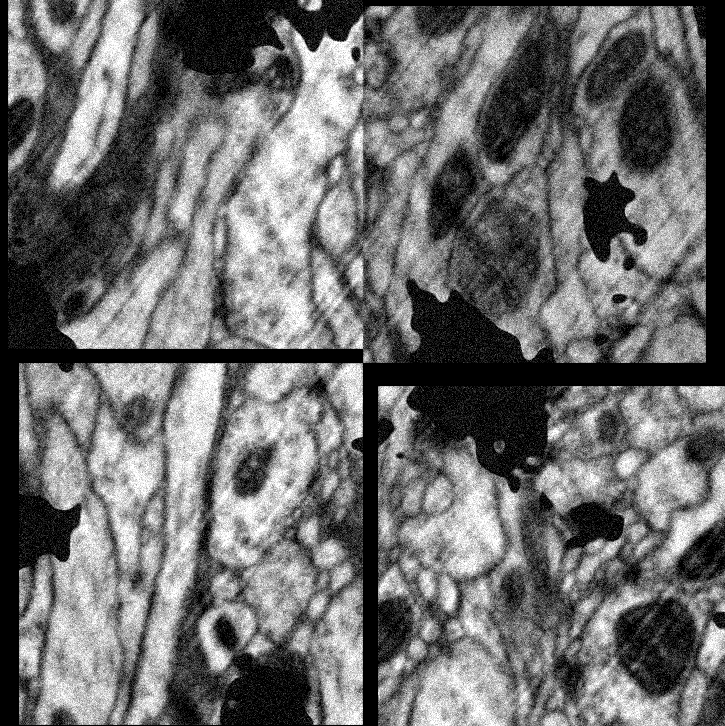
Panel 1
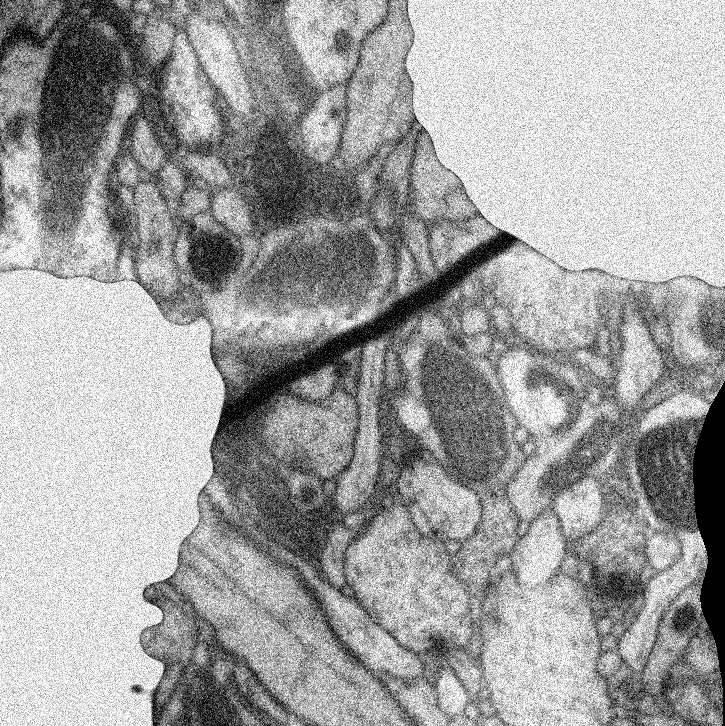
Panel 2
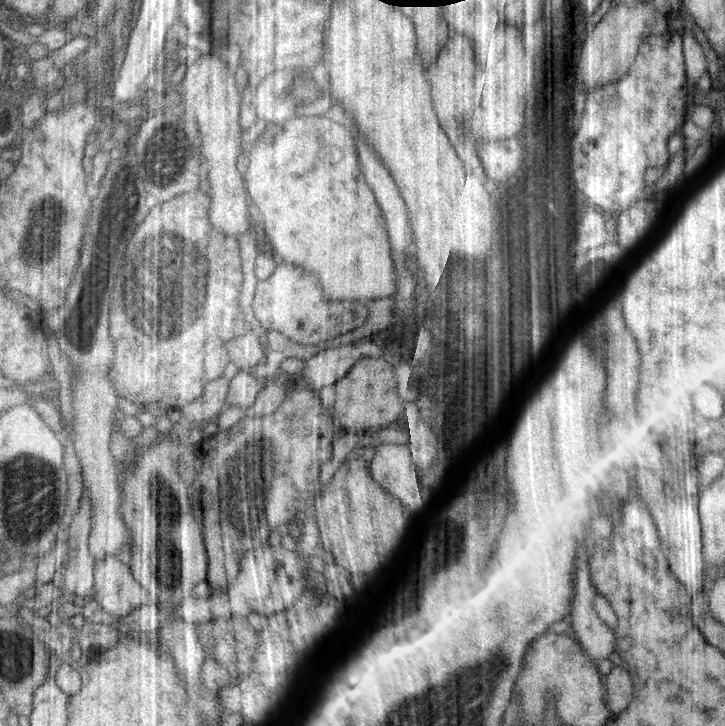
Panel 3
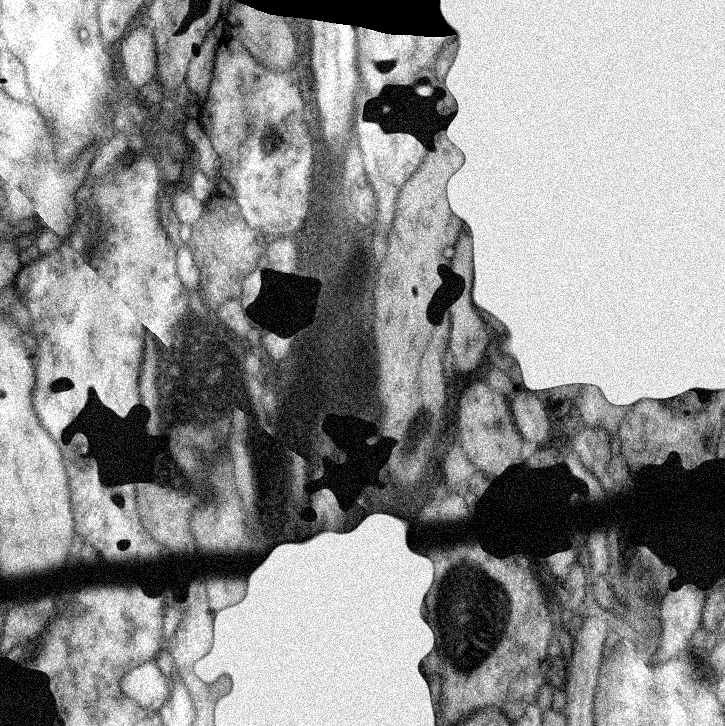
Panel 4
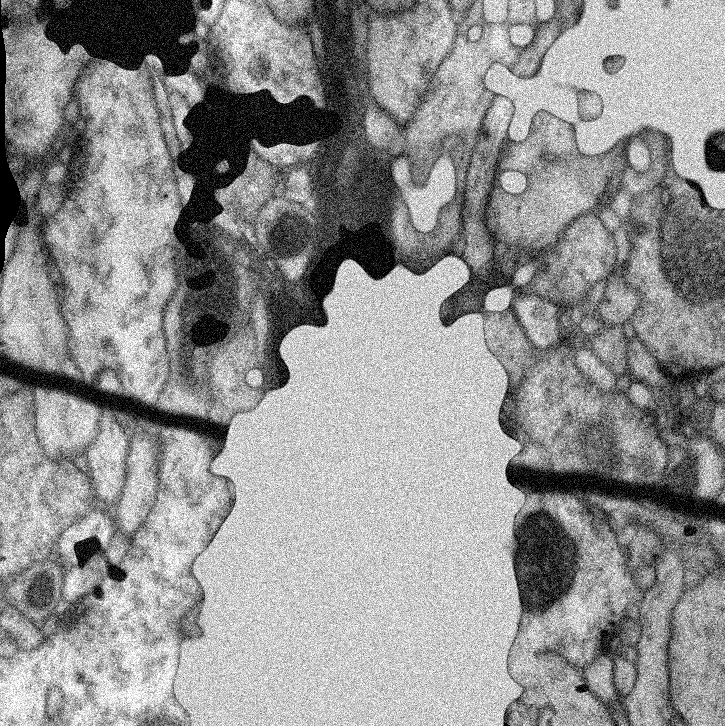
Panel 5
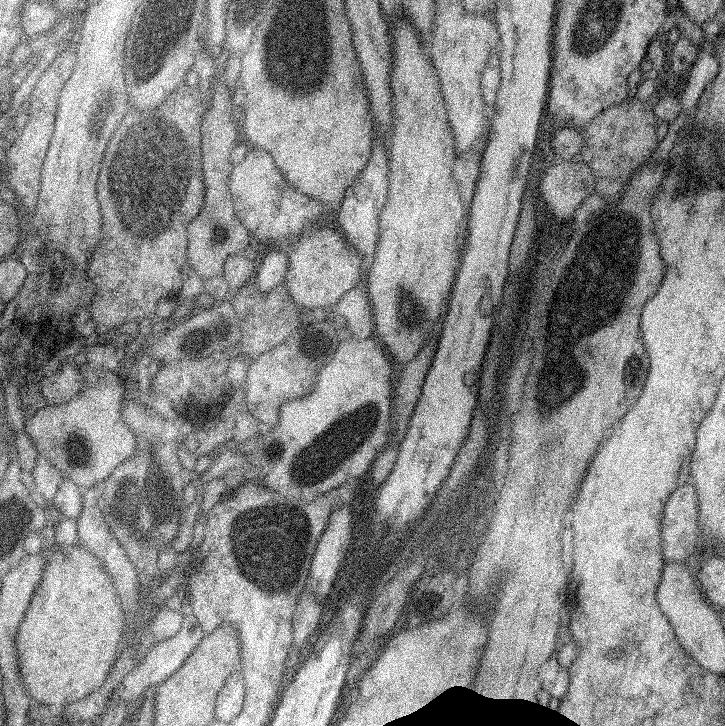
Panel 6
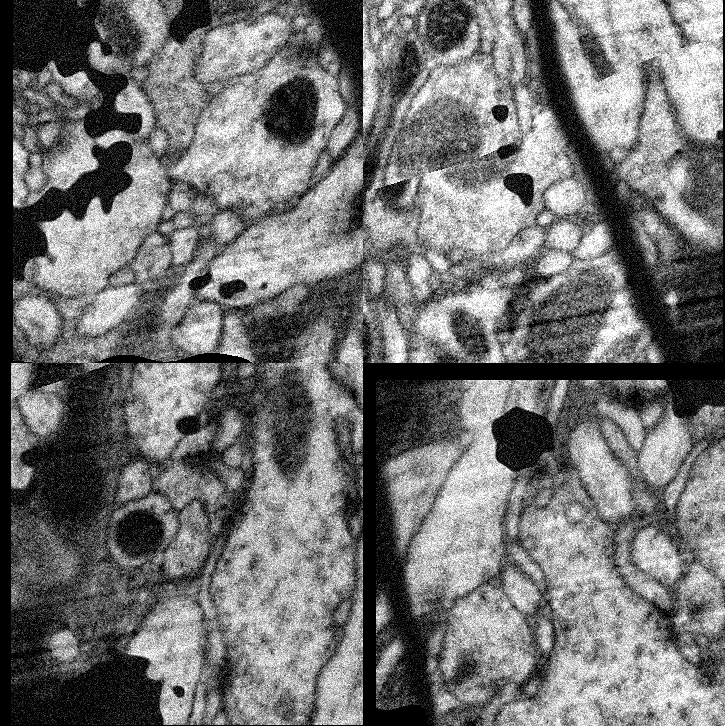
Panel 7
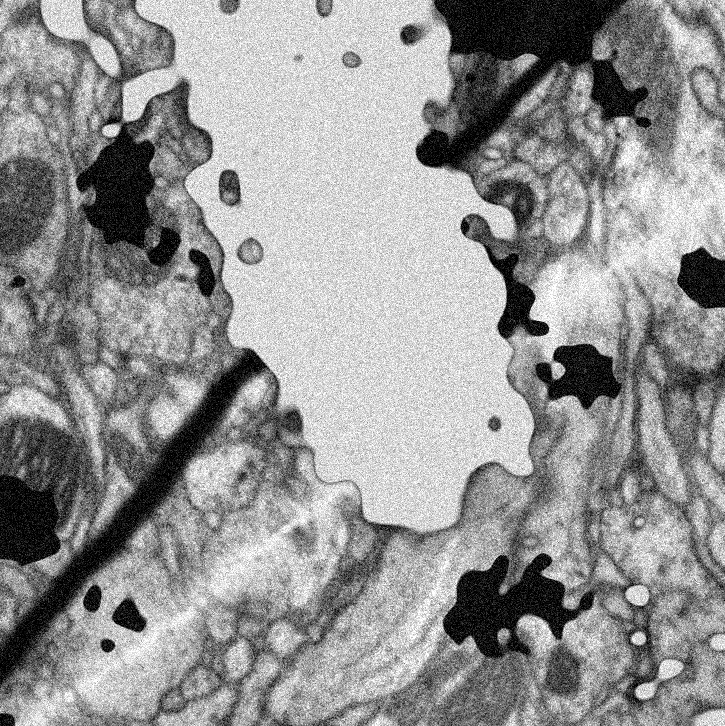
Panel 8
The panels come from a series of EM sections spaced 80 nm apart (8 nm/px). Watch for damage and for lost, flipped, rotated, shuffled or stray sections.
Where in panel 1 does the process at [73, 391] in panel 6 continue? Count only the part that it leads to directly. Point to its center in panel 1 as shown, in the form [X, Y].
[439, 494]

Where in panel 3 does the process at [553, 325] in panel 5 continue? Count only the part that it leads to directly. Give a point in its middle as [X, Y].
[326, 368]

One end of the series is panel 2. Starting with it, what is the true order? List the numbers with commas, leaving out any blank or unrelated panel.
2, 8, 7, 3, 5, 4, 1, 6

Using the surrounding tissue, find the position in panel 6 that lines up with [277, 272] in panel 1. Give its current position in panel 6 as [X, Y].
[626, 572]

